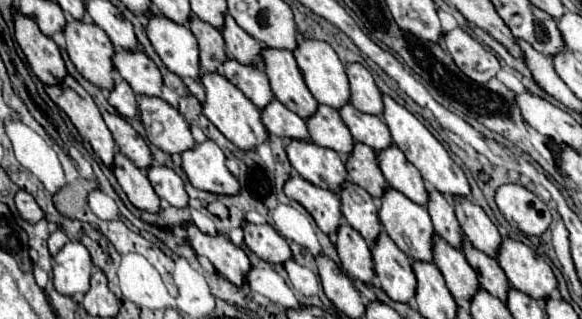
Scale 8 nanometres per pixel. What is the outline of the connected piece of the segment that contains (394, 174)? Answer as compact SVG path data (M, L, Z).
M395 143L385 147L385 151L377 151L377 161L383 177L391 187L395 187L419 205L427 203L427 189L421 179L421 173L413 167L413 163L405 159L405 155Z

